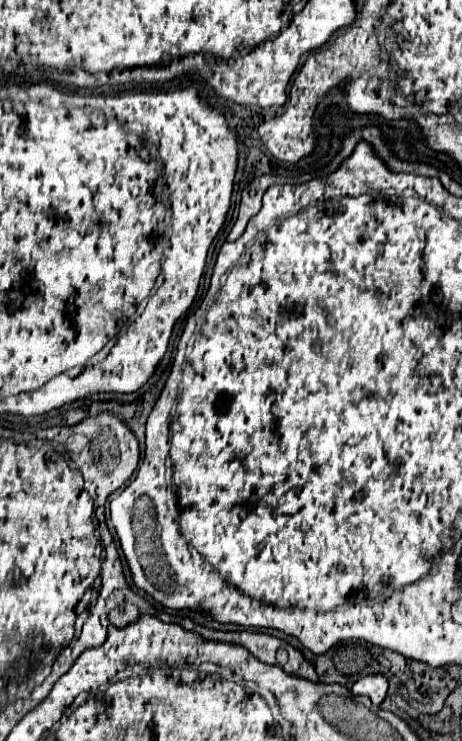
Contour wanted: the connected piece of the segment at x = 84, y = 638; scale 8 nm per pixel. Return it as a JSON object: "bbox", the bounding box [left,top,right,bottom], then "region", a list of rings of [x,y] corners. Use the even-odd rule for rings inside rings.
{"bbox":[77,596,111,650],"region":[[[99,596],[97,604],[89,608],[89,618],[81,628],[81,638],[77,638],[77,646],[85,646],[85,650],[89,648],[89,642],[97,642],[99,646],[105,642],[105,632],[107,632],[107,624],[111,624],[109,618],[105,618],[105,600],[103,596]]]}

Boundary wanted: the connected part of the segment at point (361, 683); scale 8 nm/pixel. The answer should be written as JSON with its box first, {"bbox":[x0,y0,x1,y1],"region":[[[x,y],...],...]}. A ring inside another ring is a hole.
{"bbox":[351,674,387,706],"region":[[[367,674],[353,684],[351,692],[353,694],[365,694],[371,698],[371,702],[375,706],[379,706],[387,694],[387,678],[383,674]]]}

